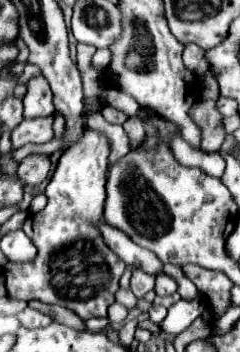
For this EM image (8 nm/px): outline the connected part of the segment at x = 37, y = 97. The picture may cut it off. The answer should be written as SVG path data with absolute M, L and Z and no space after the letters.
M38 74L30 78L26 86L28 92L24 96L24 118L50 116L54 112L54 104L52 104L52 92L48 88L48 80L44 80L44 76Z

